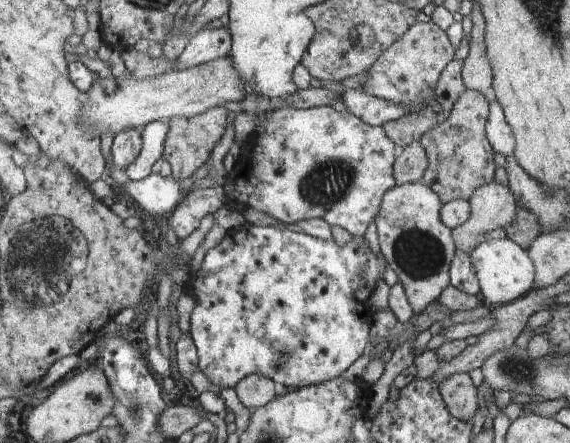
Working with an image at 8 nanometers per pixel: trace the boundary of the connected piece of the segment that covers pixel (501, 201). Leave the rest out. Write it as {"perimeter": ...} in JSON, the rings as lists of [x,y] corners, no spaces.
{"perimeter":[[[493,182],[477,188],[467,201],[470,216],[466,223],[453,230],[453,237],[457,248],[470,255],[485,241],[488,232],[516,222],[517,198],[510,186]]]}

